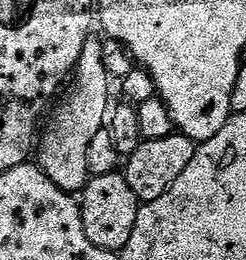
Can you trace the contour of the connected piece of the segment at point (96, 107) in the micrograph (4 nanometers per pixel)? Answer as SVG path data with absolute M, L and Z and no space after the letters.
M86 40L84 50L80 50L80 62L74 67L72 79L65 89L66 97L64 92L57 101L58 109L56 104L53 109L54 117L45 121L36 144L38 167L44 174L48 174L48 178L52 178L52 182L56 182L56 186L60 186L60 190L71 194L81 193L92 179L88 170L88 149L92 146L92 138L96 138L96 134L103 131L107 123L108 113L112 108L110 87L112 81L104 66L102 40Z

